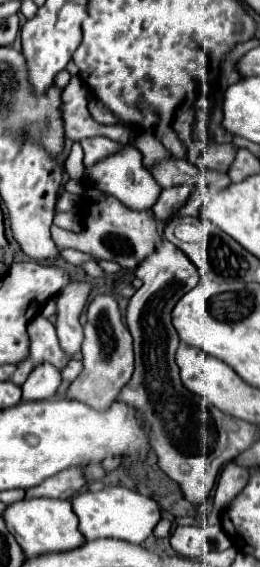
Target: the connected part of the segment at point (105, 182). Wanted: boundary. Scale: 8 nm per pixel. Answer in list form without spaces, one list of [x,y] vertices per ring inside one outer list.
[[[126,145],[120,153],[102,159],[94,167],[88,167],[86,173],[84,173],[84,183],[114,195],[118,201],[122,201],[132,211],[152,209],[152,205],[156,203],[156,199],[160,197],[160,191],[162,191],[158,187],[158,183],[154,181],[154,177],[144,169],[142,153],[138,149],[134,149],[132,145]]]

